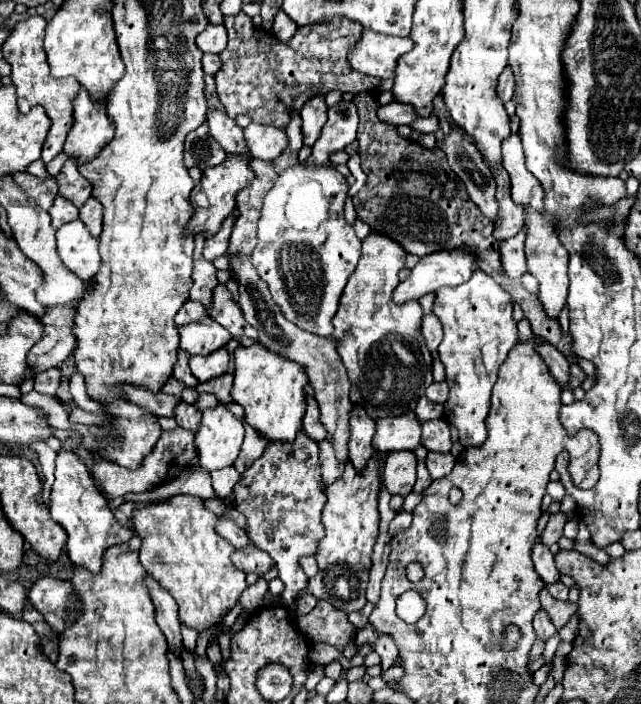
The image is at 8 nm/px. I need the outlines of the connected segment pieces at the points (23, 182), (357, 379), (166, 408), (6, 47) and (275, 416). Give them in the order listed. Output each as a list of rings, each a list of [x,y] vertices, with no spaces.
[[[14,173],[12,177],[26,191],[28,197],[32,197],[38,205],[42,205],[42,209],[50,209],[50,205],[54,205],[54,197],[58,195],[56,179],[52,177],[40,179],[30,173]]]
[[[370,233],[362,241],[362,257],[342,293],[338,313],[332,319],[338,355],[348,369],[352,383],[350,399],[366,409],[372,419],[400,417],[414,411],[432,379],[432,357],[422,339],[422,309],[418,303],[396,305],[392,291],[400,283],[398,271],[404,267],[406,251],[382,237]]]
[[[126,385],[124,393],[130,397],[132,403],[140,405],[142,409],[148,409],[156,417],[174,417],[174,407],[182,401],[180,397],[174,397],[174,395],[152,393],[144,387],[132,387],[132,385]]]
[[[40,15],[28,17],[26,21],[20,21],[14,27],[12,35],[6,39],[6,43],[2,45],[2,51],[4,51],[4,59],[12,67],[10,79],[12,79],[12,85],[16,87],[16,97],[18,97],[18,109],[20,109],[20,113],[28,113],[34,105],[42,105],[44,111],[46,111],[46,115],[52,121],[50,133],[46,137],[44,149],[42,149],[42,161],[48,163],[48,161],[52,161],[62,151],[66,135],[68,135],[68,131],[72,127],[72,101],[78,95],[80,83],[74,77],[54,79],[50,75],[50,67],[48,67],[46,53],[44,53],[44,47],[42,47],[44,27],[46,27],[46,19],[40,17]]]
[[[260,343],[250,347],[238,347],[234,353],[234,385],[232,401],[244,407],[244,423],[256,429],[268,441],[294,441],[296,433],[302,429],[302,417],[306,411],[304,385],[308,383],[302,365],[288,361],[276,353],[270,353]]]

